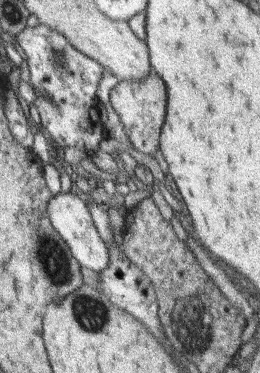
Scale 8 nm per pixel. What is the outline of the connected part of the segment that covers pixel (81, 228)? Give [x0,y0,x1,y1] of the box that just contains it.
[48,193,109,273]

